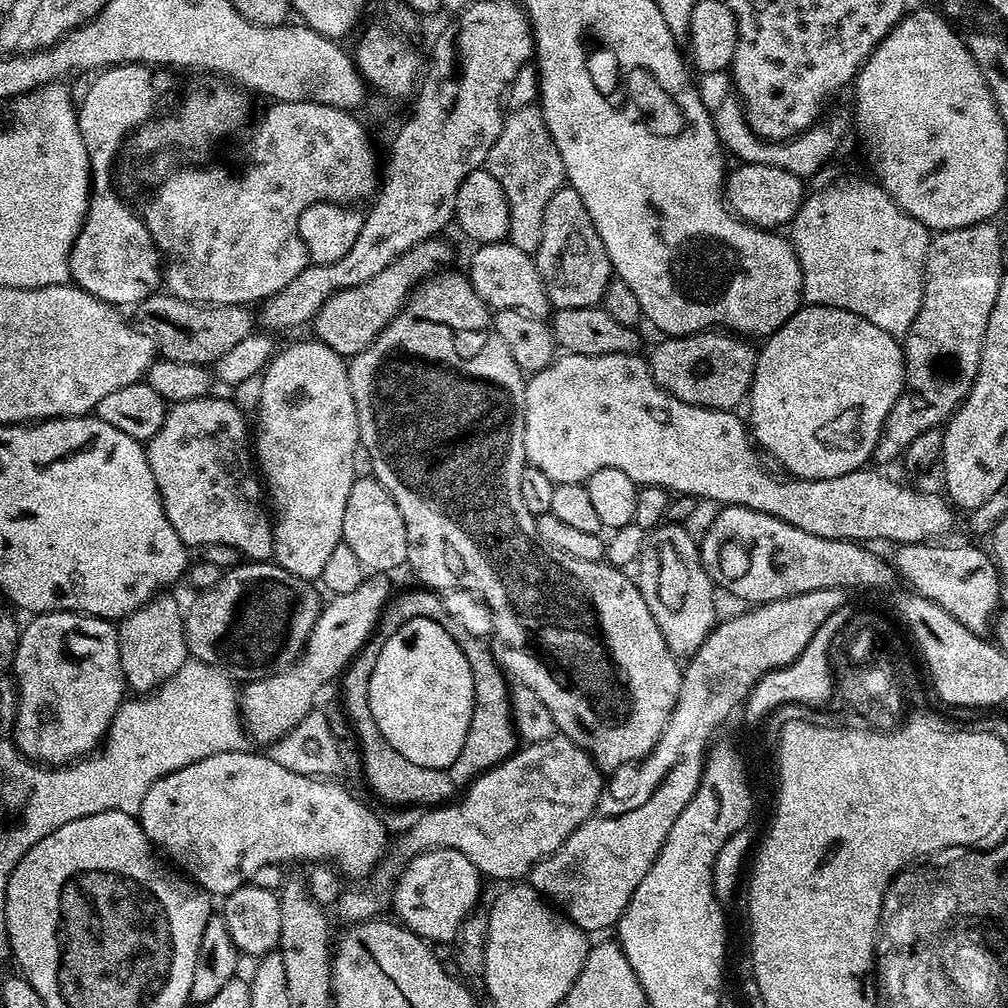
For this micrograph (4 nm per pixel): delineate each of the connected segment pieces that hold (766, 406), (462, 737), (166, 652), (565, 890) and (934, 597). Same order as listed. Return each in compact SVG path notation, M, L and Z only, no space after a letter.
M815 302L801 304L794 315L786 318L786 322L782 322L782 326L775 328L761 344L756 345L751 356L752 368L750 364L750 371L747 373L744 385L742 407L738 412L749 450L751 453L756 454L758 459L763 461L765 465L771 466L773 469L781 468L779 471L785 477L805 479L809 482L839 478L856 470L858 468L856 459L859 458L860 451L869 447L876 425L883 420L890 409L896 406L908 385L908 349L905 337L866 314L842 306L834 306L833 304L817 304Z
M426 614L405 619L396 632L386 638L382 654L378 654L378 662L374 662L374 674L370 674L370 714L374 722L378 722L378 730L382 730L382 738L386 738L402 758L410 758L410 762L418 766L448 770L467 740L474 708L474 674L455 638Z
M156 594L138 610L119 621L120 661L124 678L133 693L148 694L160 687L190 658L188 643L184 637L184 618L182 604L168 594Z
M675 765L653 790L649 800L639 808L631 811L617 811L617 816L593 814L570 836L555 855L532 868L531 887L551 901L563 915L585 933L593 934L592 932L600 932L603 928L610 927L611 924L612 927L619 925L620 916L626 910L634 890L638 890L638 882L646 878L654 858L662 850L670 834L670 826L674 826L678 814L682 814L682 810L686 810L686 806L695 799L704 772L705 765L698 768L685 767L683 771Z
M938 542L901 544L895 549L891 567L895 575L897 572L912 587L909 589L915 595L942 606L942 610L966 630L982 634L1001 603L1000 573L987 553L982 554L976 548L942 548L940 545Z

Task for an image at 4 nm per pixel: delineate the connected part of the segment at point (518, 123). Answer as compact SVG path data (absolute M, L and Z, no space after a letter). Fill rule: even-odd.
M519 105L503 119L501 132L494 142L486 168L499 177L510 198L511 221L508 236L512 247L534 254L546 236L546 219L556 193L565 185L566 158L546 126L543 109L539 105Z

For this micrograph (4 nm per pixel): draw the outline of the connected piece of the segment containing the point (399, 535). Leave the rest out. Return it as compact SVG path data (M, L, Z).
M374 469L369 473L352 476L350 494L346 498L346 514L342 514L343 543L358 554L365 566L376 574L391 573L391 568L403 565L408 558L406 522L402 522L401 506L386 490Z

